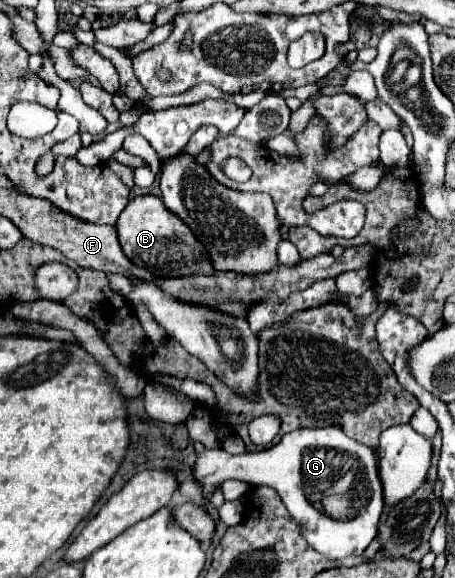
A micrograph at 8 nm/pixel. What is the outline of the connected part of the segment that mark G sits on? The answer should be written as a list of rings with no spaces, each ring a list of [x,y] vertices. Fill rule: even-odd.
[[[335,427],[285,433],[277,445],[257,453],[229,455],[223,449],[207,449],[199,455],[193,475],[207,491],[227,479],[239,479],[251,487],[273,487],[289,515],[299,521],[305,541],[327,559],[363,555],[379,533],[383,491],[375,453]]]

